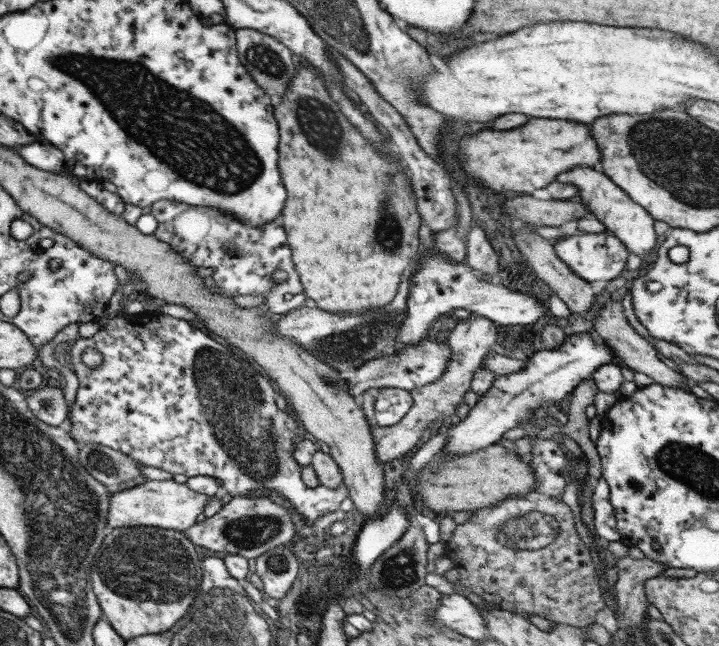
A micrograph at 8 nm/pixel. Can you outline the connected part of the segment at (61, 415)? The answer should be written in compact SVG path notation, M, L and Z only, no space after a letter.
M52 382L27 399L27 404L38 420L52 426L67 426L70 414L68 402L58 382Z

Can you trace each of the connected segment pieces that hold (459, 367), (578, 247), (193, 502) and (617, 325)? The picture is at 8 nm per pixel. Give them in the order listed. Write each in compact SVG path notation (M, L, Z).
M472 312L470 318L458 324L450 332L450 336L447 338L447 346L451 358L447 361L446 373L442 373L442 377L436 382L414 388L411 391L414 405L398 424L387 427L376 425L371 429L377 460L380 464L384 465L386 461L390 462L394 459L402 460L414 446L419 446L432 432L431 427L434 430L436 425L446 420L448 416L457 414L458 406L465 401L465 394L471 390L474 372L480 368L488 349L493 349L495 352L501 351L501 345L498 342L498 329L494 325L494 322L488 320L488 318Z
M586 233L566 235L560 239L552 240L554 252L564 260L564 264L576 274L576 276L586 280L586 282L608 282L614 280L622 274L626 274L626 262L628 262L629 252L626 246L620 242L620 238L608 234Z
M174 479L150 480L130 489L118 490L112 488L110 507L106 515L108 531L124 527L158 527L178 532L190 528L198 520L198 515L204 513L204 508L212 496L206 496L184 483Z
M620 295L605 303L604 307L600 310L598 317L594 322L594 332L596 332L609 350L618 358L618 360L625 365L628 369L634 372L642 372L646 376L650 376L654 383L666 386L669 388L676 388L679 390L688 391L687 381L684 375L672 370L670 366L666 366L661 361L659 353L651 346L648 340L642 338L640 334L631 327L624 315L624 308L622 306Z

